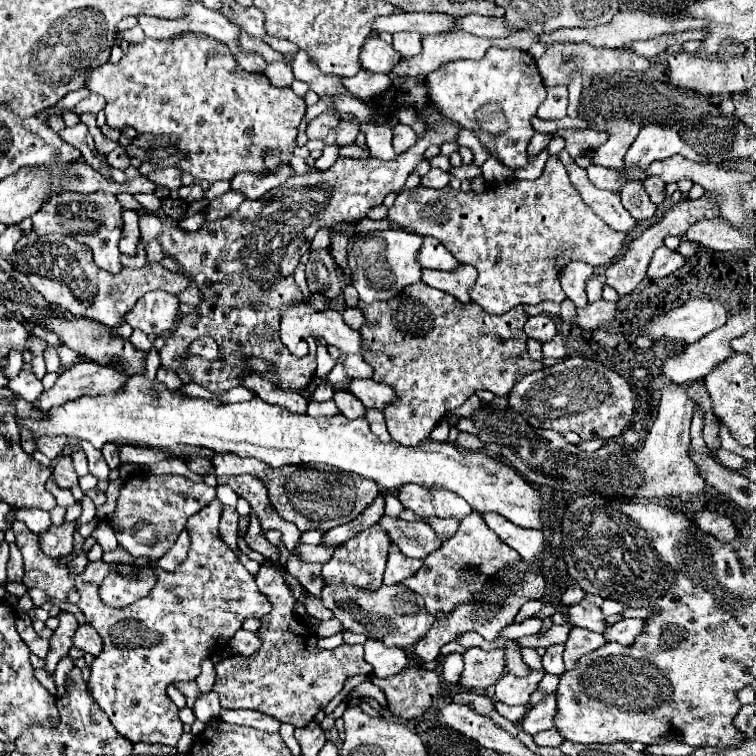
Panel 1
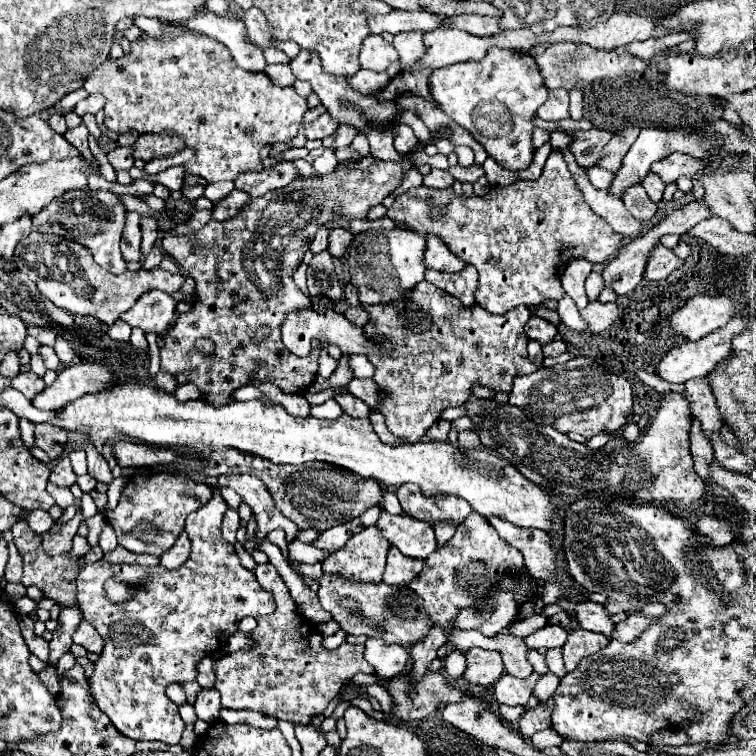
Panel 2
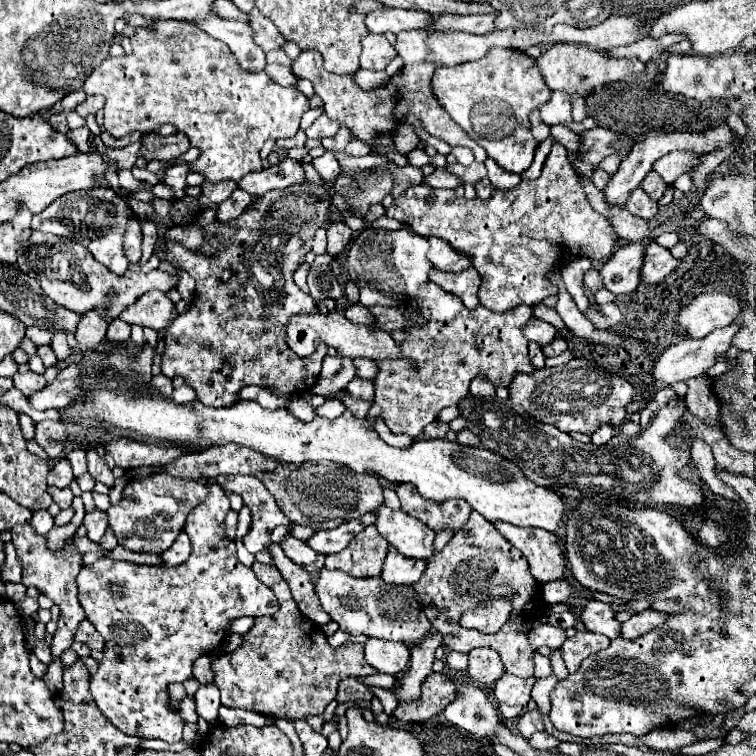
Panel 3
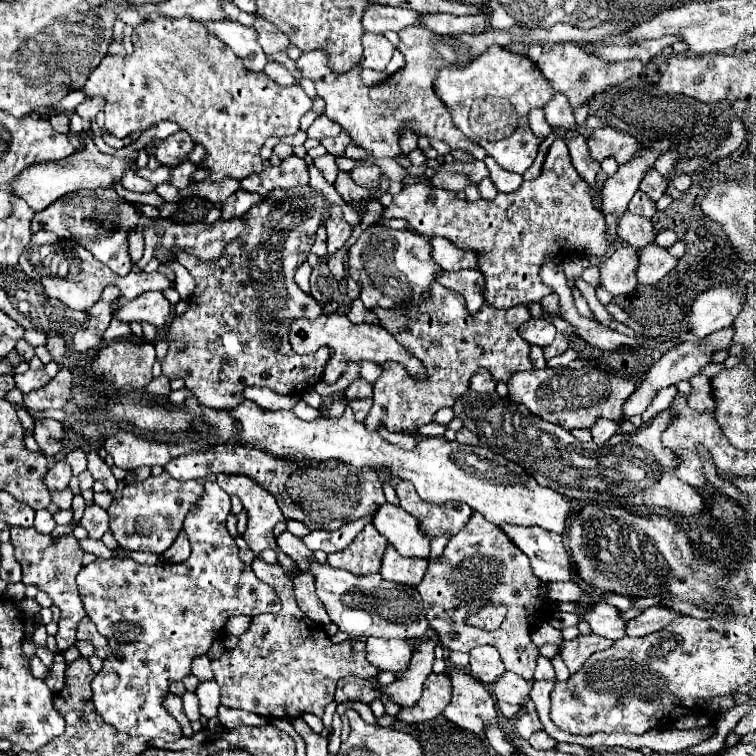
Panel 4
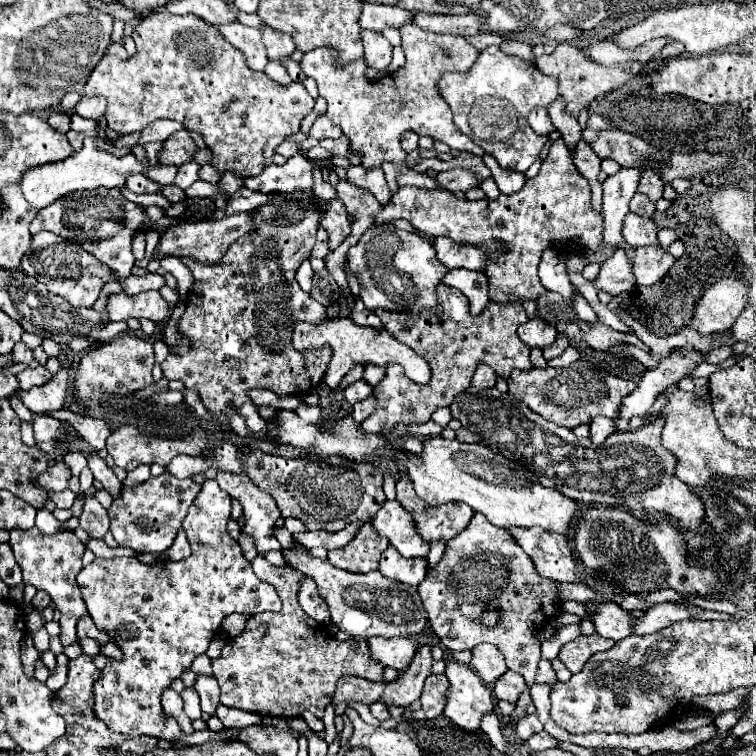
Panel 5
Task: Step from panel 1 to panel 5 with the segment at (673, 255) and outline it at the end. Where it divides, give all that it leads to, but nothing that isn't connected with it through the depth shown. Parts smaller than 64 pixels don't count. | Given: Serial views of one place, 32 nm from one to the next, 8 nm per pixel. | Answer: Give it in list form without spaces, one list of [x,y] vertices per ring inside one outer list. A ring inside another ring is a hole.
[[[644,246],[644,248],[632,248],[632,262],[636,282],[640,286],[652,286],[674,266],[676,258],[670,256],[660,246]]]

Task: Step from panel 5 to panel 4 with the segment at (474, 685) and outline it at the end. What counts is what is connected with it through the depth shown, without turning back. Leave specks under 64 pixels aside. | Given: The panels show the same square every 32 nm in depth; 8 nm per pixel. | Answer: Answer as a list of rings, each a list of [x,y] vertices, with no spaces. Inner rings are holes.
[[[452,668],[448,674],[454,692],[450,704],[444,710],[444,716],[472,734],[484,734],[486,726],[494,724],[498,716],[490,692],[464,670]]]

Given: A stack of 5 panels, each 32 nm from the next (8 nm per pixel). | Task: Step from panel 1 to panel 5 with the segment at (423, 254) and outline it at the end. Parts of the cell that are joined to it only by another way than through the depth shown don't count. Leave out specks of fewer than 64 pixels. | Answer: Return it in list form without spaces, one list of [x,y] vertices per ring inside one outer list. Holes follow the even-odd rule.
[[[434,238],[436,258],[446,268],[468,268],[468,270],[484,270],[486,252],[484,248],[472,248],[470,244],[456,244],[448,238]]]

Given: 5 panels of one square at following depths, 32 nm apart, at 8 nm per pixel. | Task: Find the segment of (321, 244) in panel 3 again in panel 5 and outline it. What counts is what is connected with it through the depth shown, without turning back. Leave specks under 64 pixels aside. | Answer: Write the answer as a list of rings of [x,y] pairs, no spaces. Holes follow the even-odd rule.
[[[322,226],[318,228],[318,236],[316,236],[316,244],[312,248],[312,256],[322,258],[322,260],[328,256],[328,234],[324,232]]]

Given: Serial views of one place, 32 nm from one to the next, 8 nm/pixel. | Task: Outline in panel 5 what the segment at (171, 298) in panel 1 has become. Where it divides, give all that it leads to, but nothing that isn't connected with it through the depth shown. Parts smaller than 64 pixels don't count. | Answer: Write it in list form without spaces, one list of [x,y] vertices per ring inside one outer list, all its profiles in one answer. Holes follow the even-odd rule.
[[[124,292],[110,296],[108,300],[110,320],[130,320],[146,318],[154,324],[164,324],[170,318],[170,306],[160,296],[160,292],[142,292],[138,296],[124,296]]]

